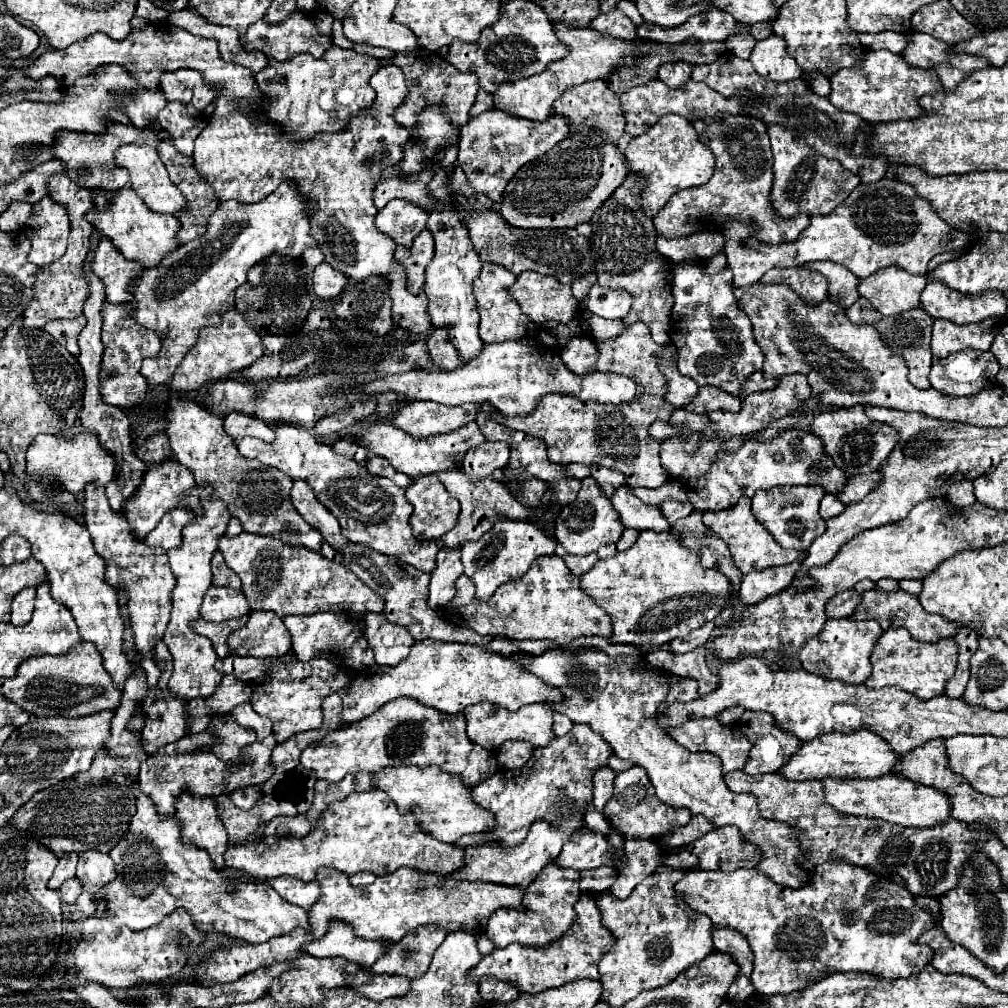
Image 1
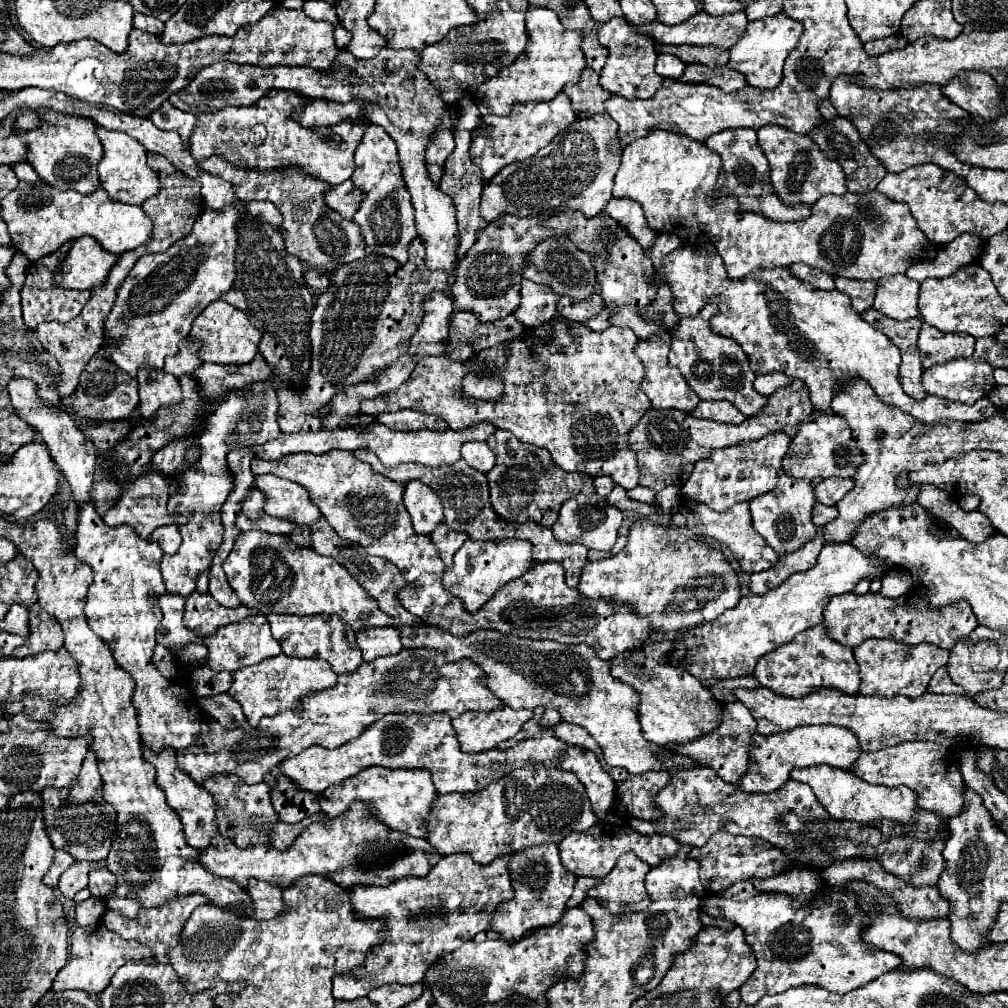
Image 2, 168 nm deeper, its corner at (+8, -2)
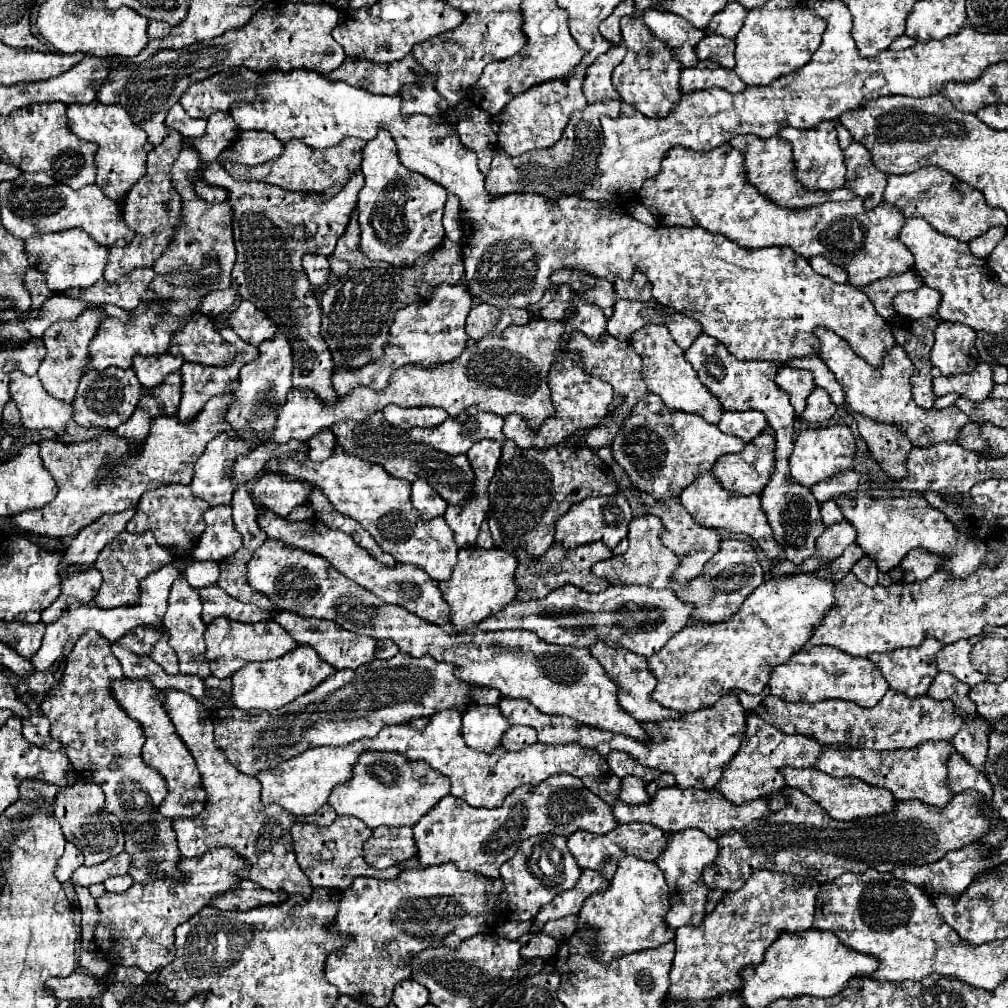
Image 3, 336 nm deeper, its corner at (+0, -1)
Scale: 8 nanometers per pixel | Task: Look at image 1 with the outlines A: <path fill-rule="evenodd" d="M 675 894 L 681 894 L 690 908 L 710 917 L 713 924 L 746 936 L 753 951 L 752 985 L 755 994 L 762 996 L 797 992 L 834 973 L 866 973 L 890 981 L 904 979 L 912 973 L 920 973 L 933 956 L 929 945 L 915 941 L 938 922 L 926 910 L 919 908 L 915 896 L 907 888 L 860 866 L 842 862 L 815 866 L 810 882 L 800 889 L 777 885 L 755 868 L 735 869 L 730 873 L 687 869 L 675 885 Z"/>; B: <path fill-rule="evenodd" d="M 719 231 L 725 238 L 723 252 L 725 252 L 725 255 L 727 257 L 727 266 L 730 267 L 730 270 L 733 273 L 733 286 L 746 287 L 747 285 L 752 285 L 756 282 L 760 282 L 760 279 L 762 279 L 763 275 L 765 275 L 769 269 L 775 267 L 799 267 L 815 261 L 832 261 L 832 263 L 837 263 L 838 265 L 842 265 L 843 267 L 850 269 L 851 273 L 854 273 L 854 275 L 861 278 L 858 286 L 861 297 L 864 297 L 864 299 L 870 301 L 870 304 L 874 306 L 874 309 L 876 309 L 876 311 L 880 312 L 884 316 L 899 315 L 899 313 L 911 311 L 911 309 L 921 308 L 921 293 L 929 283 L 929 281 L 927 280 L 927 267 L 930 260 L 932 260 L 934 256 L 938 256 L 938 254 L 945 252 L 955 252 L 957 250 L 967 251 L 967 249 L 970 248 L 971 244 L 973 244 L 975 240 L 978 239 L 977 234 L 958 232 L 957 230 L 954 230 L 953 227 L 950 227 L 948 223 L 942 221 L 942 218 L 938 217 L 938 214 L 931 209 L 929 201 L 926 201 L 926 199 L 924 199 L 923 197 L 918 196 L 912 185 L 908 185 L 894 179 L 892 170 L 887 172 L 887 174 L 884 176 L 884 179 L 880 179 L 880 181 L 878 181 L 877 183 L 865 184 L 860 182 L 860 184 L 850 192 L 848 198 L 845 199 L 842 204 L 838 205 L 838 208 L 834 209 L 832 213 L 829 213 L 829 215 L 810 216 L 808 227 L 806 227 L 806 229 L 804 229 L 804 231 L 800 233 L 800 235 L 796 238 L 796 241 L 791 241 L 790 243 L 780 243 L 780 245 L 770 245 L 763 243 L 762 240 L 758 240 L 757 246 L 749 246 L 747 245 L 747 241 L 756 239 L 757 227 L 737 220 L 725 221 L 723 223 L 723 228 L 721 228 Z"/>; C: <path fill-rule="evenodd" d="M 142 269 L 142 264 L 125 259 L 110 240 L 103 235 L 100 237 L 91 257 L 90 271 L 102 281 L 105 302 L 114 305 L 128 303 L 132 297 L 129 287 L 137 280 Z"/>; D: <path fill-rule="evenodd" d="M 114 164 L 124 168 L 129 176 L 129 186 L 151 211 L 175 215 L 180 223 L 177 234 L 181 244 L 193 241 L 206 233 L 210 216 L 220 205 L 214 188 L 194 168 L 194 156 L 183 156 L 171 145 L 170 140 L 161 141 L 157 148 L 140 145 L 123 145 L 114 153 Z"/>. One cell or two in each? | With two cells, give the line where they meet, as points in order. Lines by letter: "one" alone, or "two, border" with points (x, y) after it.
A: one
B: two, border (926, 275), (914, 274), (897, 265), (891, 265), (880, 268), (872, 274), (861, 278)
C: one
D: two, border (157, 148), (156, 152), (171, 182), (185, 199), (185, 206), (174, 214)

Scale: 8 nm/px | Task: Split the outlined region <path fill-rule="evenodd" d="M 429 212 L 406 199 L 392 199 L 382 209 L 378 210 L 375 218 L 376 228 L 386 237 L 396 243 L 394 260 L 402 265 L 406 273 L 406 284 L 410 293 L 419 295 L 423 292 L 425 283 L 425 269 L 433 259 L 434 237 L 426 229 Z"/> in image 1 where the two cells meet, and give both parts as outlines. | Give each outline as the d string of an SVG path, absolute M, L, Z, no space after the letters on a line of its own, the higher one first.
M392 199L375 218L376 228L397 246L410 248L419 233L426 229L429 212L406 199Z
M424 229L416 236L410 248L396 246L394 251L394 260L405 269L407 288L413 295L423 292L425 269L433 259L433 242L432 233Z

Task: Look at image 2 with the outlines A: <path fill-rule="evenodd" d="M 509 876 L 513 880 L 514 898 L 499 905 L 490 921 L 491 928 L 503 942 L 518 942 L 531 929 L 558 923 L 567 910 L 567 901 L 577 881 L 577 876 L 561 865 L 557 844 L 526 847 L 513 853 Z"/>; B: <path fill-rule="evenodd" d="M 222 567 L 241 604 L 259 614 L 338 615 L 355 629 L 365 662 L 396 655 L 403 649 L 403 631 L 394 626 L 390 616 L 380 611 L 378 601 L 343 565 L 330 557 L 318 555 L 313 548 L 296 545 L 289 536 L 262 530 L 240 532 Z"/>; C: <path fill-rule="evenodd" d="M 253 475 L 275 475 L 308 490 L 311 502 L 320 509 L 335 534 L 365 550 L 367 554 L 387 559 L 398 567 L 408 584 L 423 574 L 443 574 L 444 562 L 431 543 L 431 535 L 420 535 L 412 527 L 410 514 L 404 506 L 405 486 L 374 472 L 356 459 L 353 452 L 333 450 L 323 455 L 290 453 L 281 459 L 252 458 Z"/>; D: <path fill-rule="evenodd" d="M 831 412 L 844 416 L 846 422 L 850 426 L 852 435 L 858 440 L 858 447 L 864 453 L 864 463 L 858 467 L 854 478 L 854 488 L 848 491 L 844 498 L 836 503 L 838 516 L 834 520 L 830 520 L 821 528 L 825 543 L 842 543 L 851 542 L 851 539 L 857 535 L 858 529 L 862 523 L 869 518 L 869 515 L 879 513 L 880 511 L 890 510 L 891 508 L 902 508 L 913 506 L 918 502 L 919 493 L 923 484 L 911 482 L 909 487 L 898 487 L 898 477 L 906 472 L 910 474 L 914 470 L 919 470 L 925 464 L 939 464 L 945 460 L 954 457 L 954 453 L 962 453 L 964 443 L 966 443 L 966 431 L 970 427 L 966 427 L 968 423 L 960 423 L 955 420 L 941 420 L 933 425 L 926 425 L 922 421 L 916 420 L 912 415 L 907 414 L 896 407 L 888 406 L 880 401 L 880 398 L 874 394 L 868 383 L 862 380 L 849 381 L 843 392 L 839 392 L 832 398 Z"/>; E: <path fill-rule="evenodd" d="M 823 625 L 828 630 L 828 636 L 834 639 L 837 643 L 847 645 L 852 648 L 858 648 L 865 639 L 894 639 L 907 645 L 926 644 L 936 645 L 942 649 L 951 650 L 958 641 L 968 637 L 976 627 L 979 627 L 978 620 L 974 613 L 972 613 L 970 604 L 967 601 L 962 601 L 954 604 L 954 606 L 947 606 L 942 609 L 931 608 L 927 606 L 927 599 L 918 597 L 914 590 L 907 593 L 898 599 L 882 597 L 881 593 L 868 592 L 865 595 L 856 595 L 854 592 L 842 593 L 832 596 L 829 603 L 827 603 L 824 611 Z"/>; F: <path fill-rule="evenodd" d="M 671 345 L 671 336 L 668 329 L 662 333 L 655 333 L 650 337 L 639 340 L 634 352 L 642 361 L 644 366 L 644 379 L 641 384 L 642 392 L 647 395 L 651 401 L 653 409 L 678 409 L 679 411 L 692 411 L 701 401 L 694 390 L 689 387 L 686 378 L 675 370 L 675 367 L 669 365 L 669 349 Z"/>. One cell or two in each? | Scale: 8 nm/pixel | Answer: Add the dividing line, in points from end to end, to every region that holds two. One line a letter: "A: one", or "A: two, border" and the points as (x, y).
A: one
B: two, border (393, 626), (368, 626), (355, 631)
C: one
D: one
E: one
F: one

